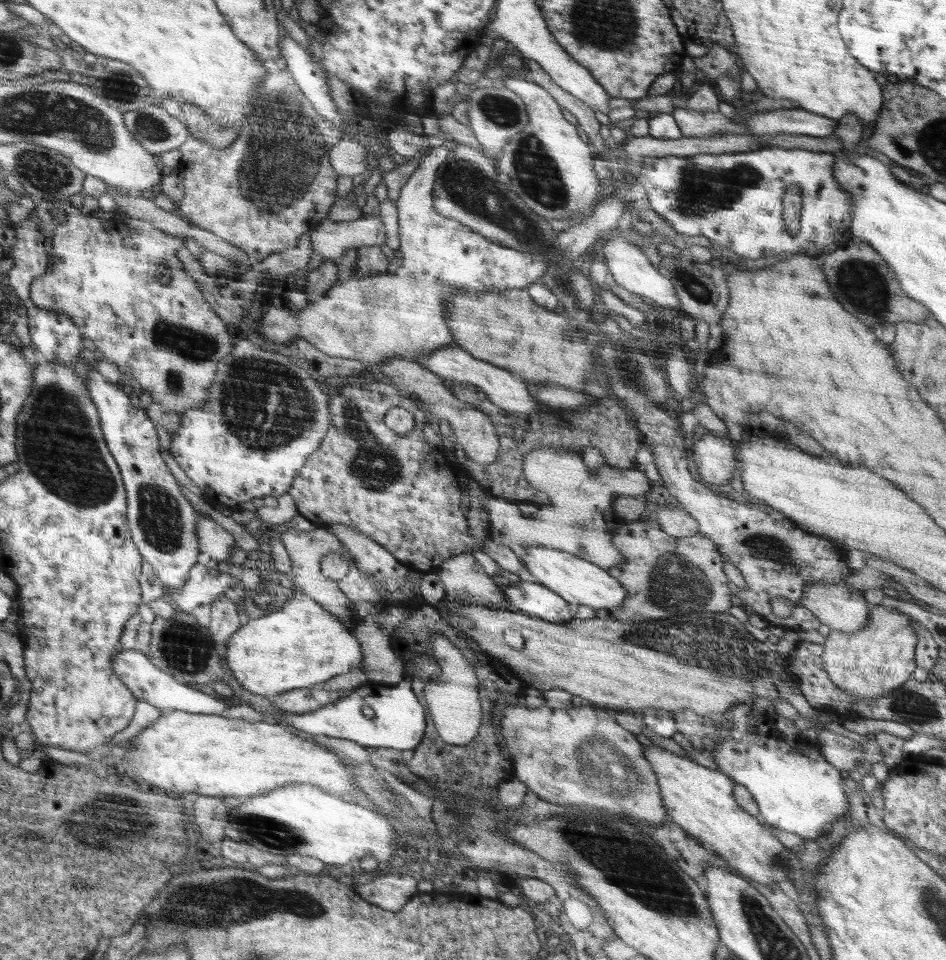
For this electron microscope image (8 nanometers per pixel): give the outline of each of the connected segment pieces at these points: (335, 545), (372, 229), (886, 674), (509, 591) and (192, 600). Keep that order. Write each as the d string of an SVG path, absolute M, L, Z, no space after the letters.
M316 527L310 532L296 532L294 529L288 529L280 537L291 557L292 575L295 576L293 586L302 594L315 599L316 602L320 603L320 606L326 607L328 611L331 611L331 614L338 615L342 622L351 626L353 624L351 622L353 620L351 600L340 590L337 581L326 578L321 570L323 556L341 549L342 544L339 538L330 534L324 527Z
M377 215L362 216L353 221L335 222L324 220L309 233L313 254L339 259L346 250L364 246L382 247L387 239L387 230Z
M886 602L879 605L871 605L870 624L855 633L831 630L823 644L823 665L829 674L831 681L841 691L861 699L872 699L887 696L894 692L900 685L910 681L910 674L914 672L917 662L914 662L914 650L916 650L915 626L905 612L890 609Z
M511 582L502 589L505 597L508 598L507 606L514 610L522 610L527 615L555 623L563 623L575 618L568 609L569 602L540 583Z
M211 559L204 566L197 565L182 589L167 597L179 612L190 612L198 604L214 602L233 584L243 590L259 589L260 577L240 565L228 567L226 561Z

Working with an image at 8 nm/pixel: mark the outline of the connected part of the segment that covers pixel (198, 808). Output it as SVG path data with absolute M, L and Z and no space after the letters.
M200 795L194 801L194 822L202 837L209 842L224 840L224 829L229 824L232 803L238 800Z

